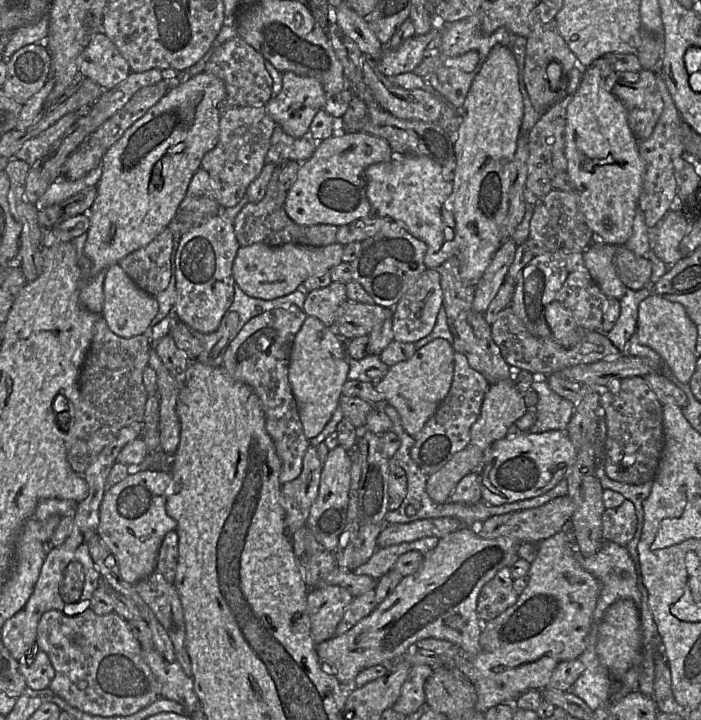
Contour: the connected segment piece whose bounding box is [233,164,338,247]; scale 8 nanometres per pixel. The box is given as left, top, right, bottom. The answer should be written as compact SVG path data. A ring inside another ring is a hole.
M282 164L276 165L263 199L257 203L245 204L233 221L234 233L239 245L245 247L254 243L262 243L268 246L280 246L292 243L322 247L335 243L337 226L327 224L301 226L287 215L284 209L287 191L279 183L283 166Z

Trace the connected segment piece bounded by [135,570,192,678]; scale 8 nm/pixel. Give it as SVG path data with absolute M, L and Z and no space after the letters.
M155 570L137 582L135 589L167 632L176 660L184 673L192 678L191 663L185 648L184 611L174 584L169 583L160 572Z

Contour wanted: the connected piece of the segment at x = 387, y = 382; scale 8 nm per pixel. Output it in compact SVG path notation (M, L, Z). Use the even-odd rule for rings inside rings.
M435 339L417 349L409 360L389 367L387 374L375 385L382 399L397 410L403 429L413 438L421 432L426 422L434 415L451 388L454 353L452 345L447 340Z

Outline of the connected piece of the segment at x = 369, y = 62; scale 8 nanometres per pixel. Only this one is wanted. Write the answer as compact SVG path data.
M362 53L363 79L380 107L397 118L438 122L442 101L420 89L405 89L391 82L377 68L377 61Z

